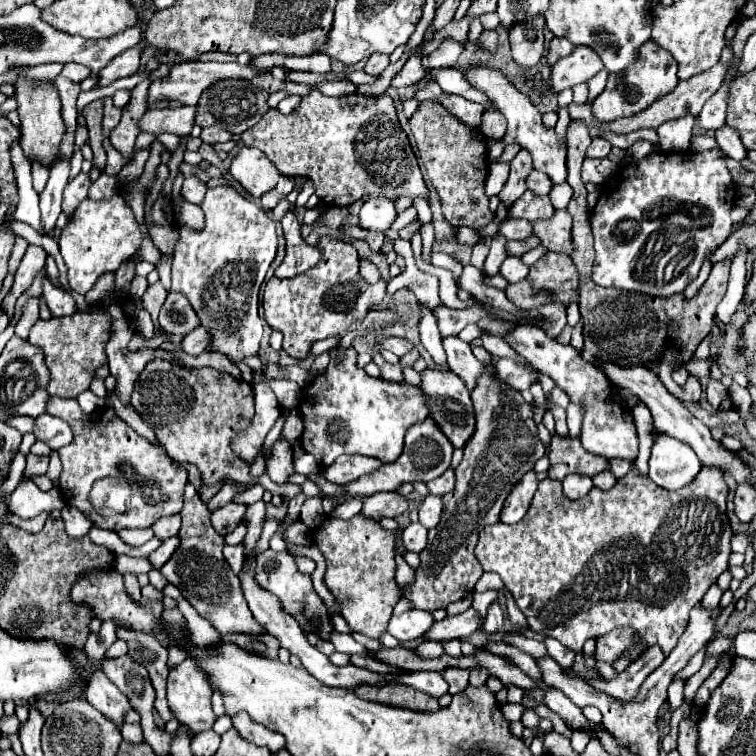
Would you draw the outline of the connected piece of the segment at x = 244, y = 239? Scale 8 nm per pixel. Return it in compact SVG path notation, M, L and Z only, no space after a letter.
M224 186L208 188L202 210L206 214L206 228L202 232L180 226L180 240L172 258L172 290L182 292L190 300L202 320L202 326L212 332L212 346L238 364L244 356L256 356L260 348L262 320L258 316L258 292L266 278L266 270L277 254L278 224L270 212L262 210L256 202L246 200L234 188Z

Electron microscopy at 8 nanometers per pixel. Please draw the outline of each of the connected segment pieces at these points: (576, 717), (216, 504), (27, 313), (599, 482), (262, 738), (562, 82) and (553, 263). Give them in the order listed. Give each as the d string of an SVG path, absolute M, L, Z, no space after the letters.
M548 690L548 694L544 696L544 706L546 708L550 708L552 712L556 712L556 714L560 714L564 720L568 720L574 728L578 728L578 726L598 726L598 728L602 728L604 730L604 726L602 724L592 724L592 722L588 722L586 718L584 718L584 714L582 714L582 708L578 708L578 706L574 706L568 698L566 698L566 694L562 694L560 690Z
M226 482L222 488L220 488L220 492L208 502L208 508L220 508L220 506L224 506L224 504L228 504L232 498L234 498L234 494L236 494L236 484L234 486L230 486L230 482Z
M28 298L26 304L22 306L22 314L14 326L14 334L22 340L28 340L30 328L38 322L38 312L40 312L40 298Z
M609 471L597 474L592 477L592 481L594 486L601 488L601 490L609 490L616 484L616 478Z
M238 712L232 720L234 720L234 728L238 730L238 734L242 738L246 738L246 742L252 742L256 746L266 746L266 748L270 748L270 752L278 752L284 748L282 734L272 732L266 726L254 722L248 714Z
M578 46L570 56L560 58L552 66L550 78L548 78L548 88L552 92L562 92L566 88L574 88L576 84L588 82L600 70L602 70L602 60L598 58L598 54L594 54L594 50L590 50L586 46Z
M546 252L530 266L528 280L534 290L550 292L552 302L560 302L566 308L578 300L578 268L566 254Z

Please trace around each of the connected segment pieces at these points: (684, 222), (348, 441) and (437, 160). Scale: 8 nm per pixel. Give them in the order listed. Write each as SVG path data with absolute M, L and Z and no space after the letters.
M720 148L702 154L660 152L630 164L626 176L618 174L602 186L600 198L590 216L596 246L592 270L594 282L598 282L598 286L634 290L650 296L672 296L684 292L684 288L698 276L706 252L714 252L730 236L734 224L730 218L734 198L734 180L726 168L726 154Z
M338 348L330 350L330 366L304 390L300 404L304 420L304 450L310 452L322 468L330 466L340 454L378 458L384 464L398 460L404 448L406 430L430 414L430 406L426 406L422 390L406 382L396 384L370 378L362 368L356 366L354 348L344 354L342 362L336 362L336 352Z
M422 102L418 112L410 118L410 128L418 142L420 158L428 178L440 196L444 218L452 226L468 226L474 230L494 220L494 214L488 208L488 198L484 194L484 180L488 174L486 142L436 102Z

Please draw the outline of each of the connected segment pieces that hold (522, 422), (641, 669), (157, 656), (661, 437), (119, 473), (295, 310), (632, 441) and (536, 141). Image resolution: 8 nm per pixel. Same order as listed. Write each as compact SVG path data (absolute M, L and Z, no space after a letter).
M486 364L476 380L472 402L476 410L476 432L468 440L464 460L456 468L456 488L442 496L444 514L440 526L428 532L430 544L420 552L422 564L416 570L416 582L402 588L402 594L414 602L414 608L428 612L446 608L450 602L456 602L474 590L474 584L484 572L474 556L480 530L498 522L502 504L510 490L528 470L534 468L536 460L544 456L544 446L538 438L530 404L518 390L510 390L510 386L494 378L492 364Z
M650 646L650 650L646 650L642 654L642 658L634 660L624 672L620 672L616 678L612 680L604 680L604 678L590 678L586 680L590 686L594 686L596 690L610 694L612 698L622 698L622 700L632 700L634 694L638 694L642 682L646 680L648 674L652 674L662 662L664 662L664 654L662 650L658 650L658 646Z
M118 628L118 638L128 642L128 656L130 658L140 658L140 662L146 666L152 686L156 690L156 710L164 720L174 718L172 710L168 708L166 702L166 678L168 678L168 650L152 636L152 634L142 634L134 632L128 628Z
M658 434L652 446L648 474L658 486L668 486L666 490L680 490L696 478L700 468L702 464L690 446L670 438L668 434Z
M48 398L46 412L66 420L74 432L74 440L70 446L58 450L62 460L62 476L60 476L60 492L66 504L74 502L90 502L90 488L98 478L116 476L128 480L132 488L132 510L120 516L104 518L92 512L92 504L86 504L82 510L96 526L120 532L124 528L150 528L158 518L170 516L182 510L184 486L188 482L188 472L174 464L174 460L162 450L158 444L152 444L144 436L136 434L124 420L116 416L116 412L108 406L84 414L76 402L76 398Z
M324 236L316 242L322 252L318 266L294 278L270 278L264 290L266 322L284 334L282 350L292 358L306 358L312 344L334 334L346 334L350 324L362 320L386 296L386 282L368 284L360 276L360 256L344 240Z
M516 324L504 336L504 342L512 350L516 350L520 356L524 356L536 370L554 378L556 384L570 394L572 402L582 404L586 408L580 442L588 452L600 454L606 458L628 458L628 460L634 460L638 456L638 434L634 430L634 422L626 420L626 410L618 402L614 402L610 382L602 374L602 370L582 360L582 356L572 346L564 346L556 340L550 340L536 326Z
M472 66L466 70L466 76L472 86L482 90L506 116L508 120L508 132L502 138L504 145L511 143L520 144L520 148L526 148L532 156L534 168L548 174L554 184L562 184L566 180L566 140L554 132L554 128L546 128L542 124L542 114L538 108L530 102L530 98L522 92L518 92L498 70L486 68L486 66Z

